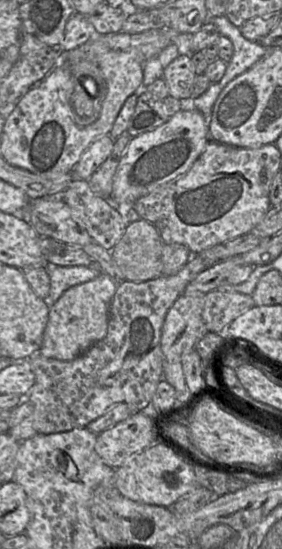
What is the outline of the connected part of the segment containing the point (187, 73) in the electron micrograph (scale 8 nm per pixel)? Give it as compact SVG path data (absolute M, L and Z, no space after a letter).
M187 54L178 55L163 71L169 93L180 100L192 96L195 76L191 57Z

